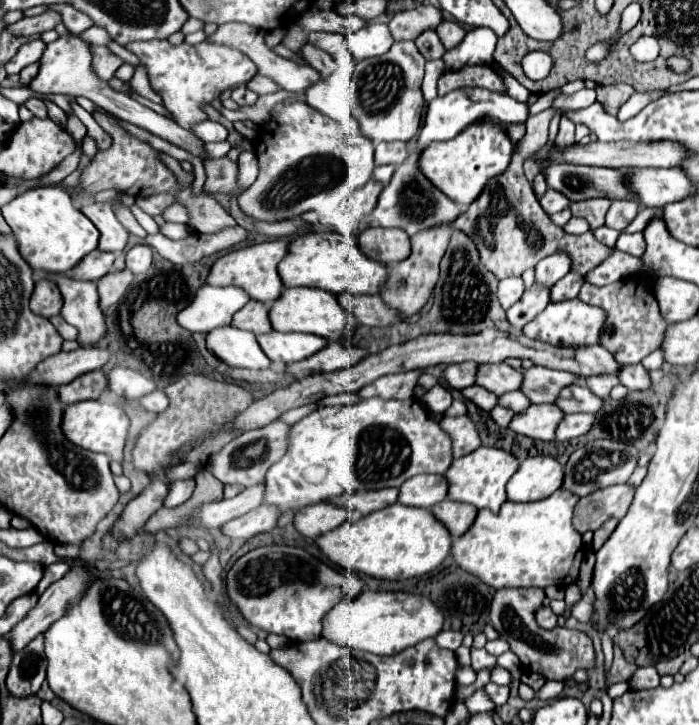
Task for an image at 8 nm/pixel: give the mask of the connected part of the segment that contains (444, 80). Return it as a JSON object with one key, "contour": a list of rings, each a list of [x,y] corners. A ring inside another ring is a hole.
{"contour":[[[488,65],[465,66],[458,71],[445,71],[438,80],[438,95],[449,94],[457,88],[487,88],[499,94],[507,92],[503,78]]]}

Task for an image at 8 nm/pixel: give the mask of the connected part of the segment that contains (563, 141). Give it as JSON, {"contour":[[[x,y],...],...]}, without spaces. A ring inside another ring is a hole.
{"contour":[[[565,114],[561,116],[559,134],[555,138],[555,144],[559,144],[559,148],[567,148],[567,146],[575,144],[575,124]]]}

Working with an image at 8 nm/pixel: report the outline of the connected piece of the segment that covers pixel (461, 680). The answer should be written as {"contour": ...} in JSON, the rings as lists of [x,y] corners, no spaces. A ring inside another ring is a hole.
{"contour":[[[471,666],[457,668],[457,686],[471,686],[475,682],[475,670]]]}

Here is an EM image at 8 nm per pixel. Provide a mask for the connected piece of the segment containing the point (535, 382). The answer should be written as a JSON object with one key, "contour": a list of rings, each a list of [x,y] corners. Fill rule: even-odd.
{"contour":[[[533,366],[529,370],[521,368],[521,372],[523,372],[521,390],[533,404],[555,402],[555,398],[559,398],[559,390],[579,380],[579,376],[575,374],[567,374],[563,370],[551,370],[543,366]]]}

